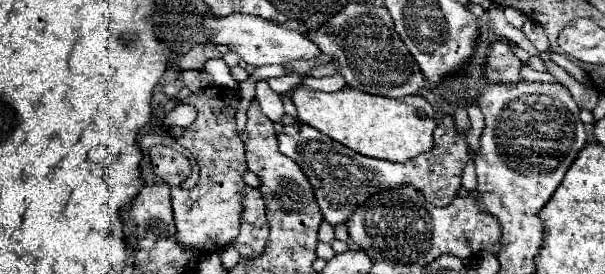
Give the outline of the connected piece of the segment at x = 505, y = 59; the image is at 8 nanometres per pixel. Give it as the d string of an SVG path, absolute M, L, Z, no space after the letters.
M498 40L490 48L490 56L488 56L488 64L486 64L486 78L488 78L488 82L500 82L500 84L520 82L520 80L524 80L520 74L522 66L524 64L510 50L510 46Z

